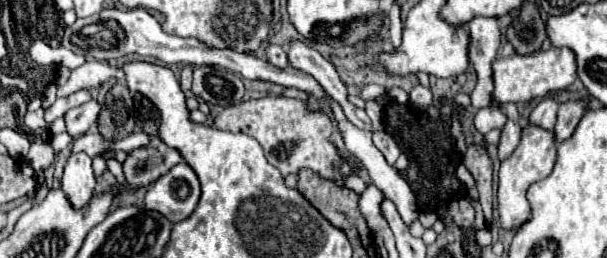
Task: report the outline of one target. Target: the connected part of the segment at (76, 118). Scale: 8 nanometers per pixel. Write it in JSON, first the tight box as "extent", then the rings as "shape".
{"extent":[64,99,102,139],"shape":[[[96,99],[88,101],[88,103],[80,105],[80,107],[70,109],[70,111],[64,115],[64,119],[66,119],[66,131],[68,131],[74,139],[80,137],[80,135],[84,135],[84,133],[90,131],[92,125],[96,123],[100,109],[102,109],[102,103],[96,101]]]}

